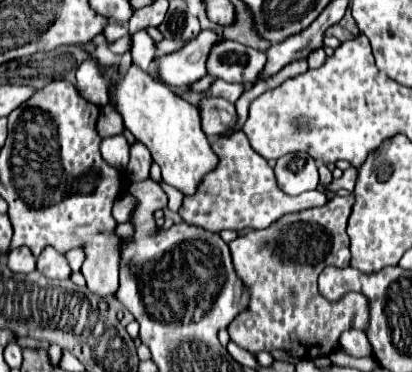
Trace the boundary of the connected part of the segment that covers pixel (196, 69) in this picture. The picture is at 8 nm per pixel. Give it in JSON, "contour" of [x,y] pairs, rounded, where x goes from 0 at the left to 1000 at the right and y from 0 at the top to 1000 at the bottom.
{"contour":[[[512,78],[488,83],[473,105],[464,105],[444,132],[381,153],[376,169],[386,175],[386,207],[415,234],[430,228],[464,228],[502,202],[502,153],[512,132],[536,116],[541,99]]]}

